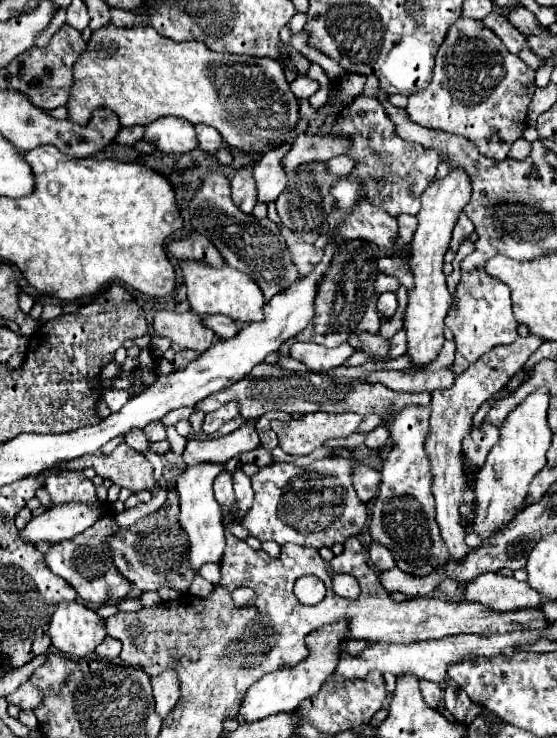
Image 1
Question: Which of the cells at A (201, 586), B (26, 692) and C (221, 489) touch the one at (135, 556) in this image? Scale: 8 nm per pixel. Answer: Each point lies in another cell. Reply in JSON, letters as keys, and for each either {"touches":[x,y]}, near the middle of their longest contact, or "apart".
{"A":{"touches":[191,583]},"B":"apart","C":"apart"}

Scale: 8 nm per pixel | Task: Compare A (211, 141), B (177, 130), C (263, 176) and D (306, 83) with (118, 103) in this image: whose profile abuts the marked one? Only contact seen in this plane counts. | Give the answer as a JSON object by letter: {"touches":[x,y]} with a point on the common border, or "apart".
{"A":{"touches":[214,129]},"B":{"touches":[171,116]},"C":{"touches":[270,148]},"D":{"touches":[292,92]}}

